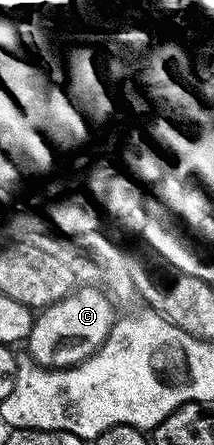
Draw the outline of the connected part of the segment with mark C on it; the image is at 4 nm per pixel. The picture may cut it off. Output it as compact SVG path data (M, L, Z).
M77 285L72 293L45 306L35 315L26 339L26 353L48 370L68 370L85 362L91 354L98 352L98 348L102 348L117 317L117 309L101 290L93 286Z

